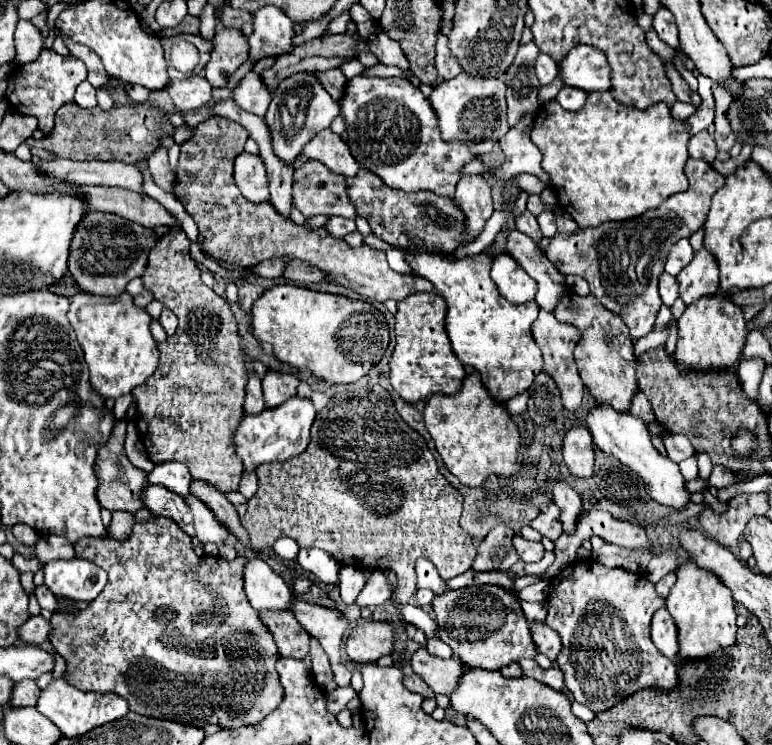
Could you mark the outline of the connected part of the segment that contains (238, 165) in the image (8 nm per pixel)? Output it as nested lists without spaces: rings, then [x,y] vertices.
[[[241,152],[235,160],[235,184],[249,202],[267,202],[269,184],[265,164],[257,154]]]

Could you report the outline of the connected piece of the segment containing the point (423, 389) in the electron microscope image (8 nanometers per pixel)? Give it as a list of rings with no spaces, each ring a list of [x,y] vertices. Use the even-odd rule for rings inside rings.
[[[435,292],[407,296],[397,304],[395,350],[389,360],[389,380],[393,390],[399,392],[399,396],[409,404],[425,400],[433,394],[453,396],[461,390],[465,368],[455,356],[451,342],[445,334],[445,312],[447,304]]]

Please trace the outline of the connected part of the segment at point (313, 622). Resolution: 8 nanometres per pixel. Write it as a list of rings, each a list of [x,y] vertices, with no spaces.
[[[295,598],[295,608],[291,608],[299,624],[307,630],[309,636],[315,636],[323,650],[329,656],[331,670],[335,674],[337,686],[349,686],[351,680],[351,670],[341,666],[341,640],[347,630],[347,618],[333,610],[333,608],[323,608],[317,604],[307,604],[299,598]]]

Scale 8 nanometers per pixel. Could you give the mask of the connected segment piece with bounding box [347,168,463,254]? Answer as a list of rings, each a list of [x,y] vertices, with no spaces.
[[[359,170],[355,178],[347,178],[347,194],[357,210],[357,216],[365,218],[375,236],[385,240],[395,248],[409,244],[409,236],[419,236],[427,248],[439,248],[441,252],[455,252],[461,244],[463,214],[453,206],[453,200],[443,200],[441,196],[431,196],[431,192],[399,192],[387,188],[379,176]]]

